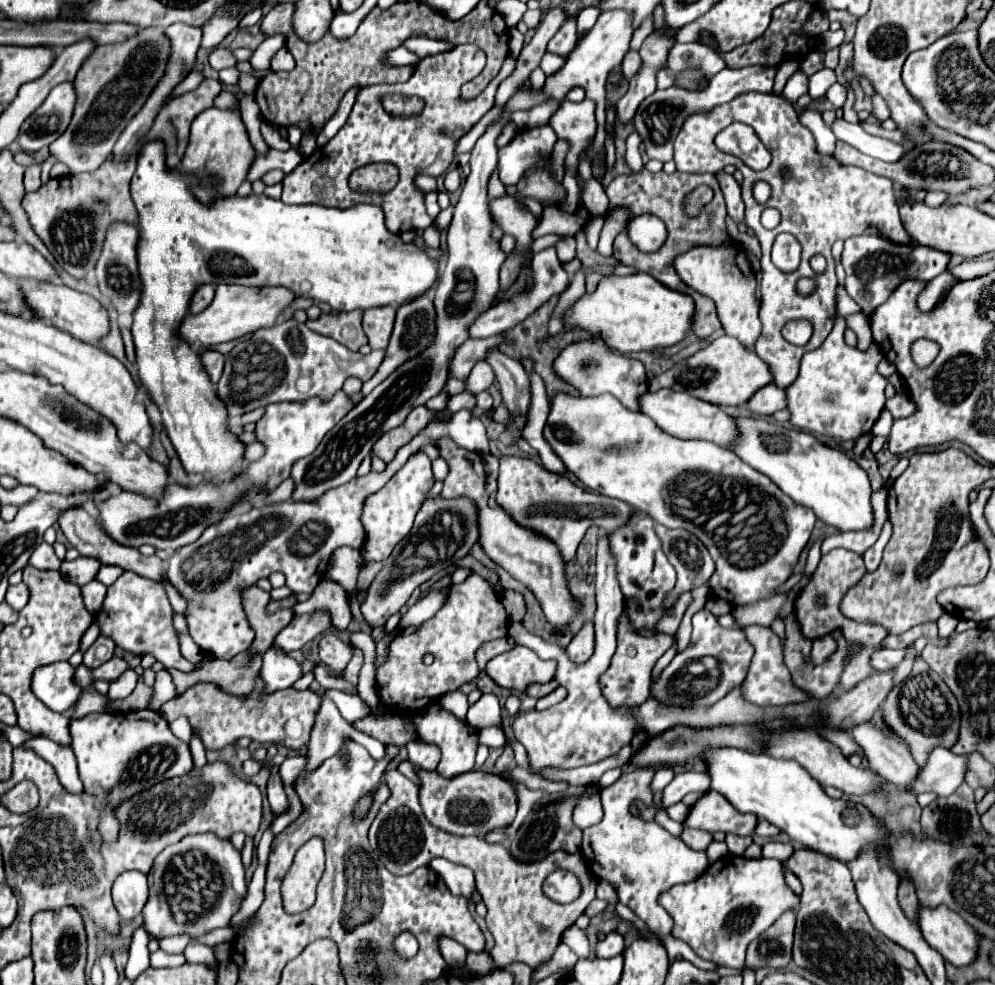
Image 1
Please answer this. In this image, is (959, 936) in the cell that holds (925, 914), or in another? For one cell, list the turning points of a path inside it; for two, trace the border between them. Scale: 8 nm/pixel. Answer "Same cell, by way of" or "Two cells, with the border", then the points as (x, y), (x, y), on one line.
Same cell, by way of (949, 927)

